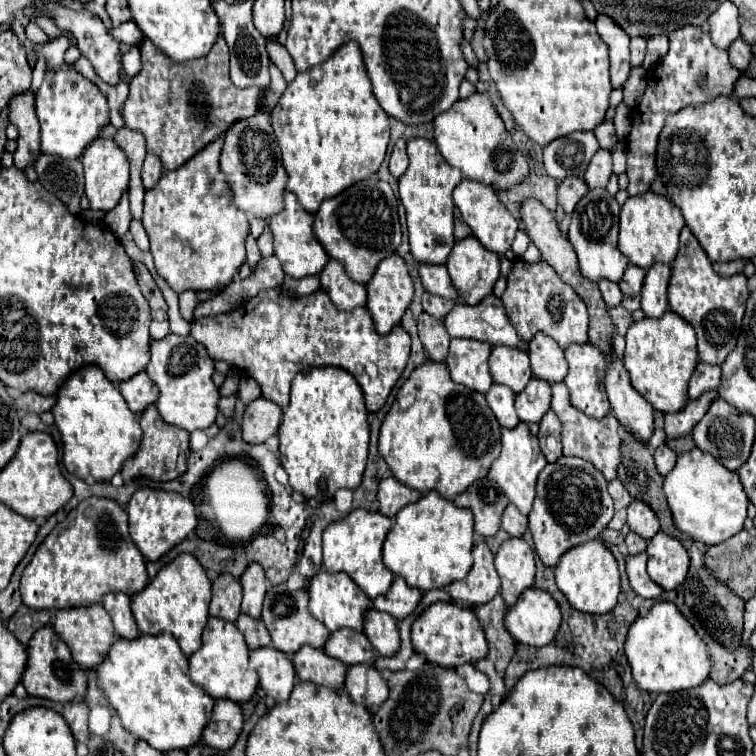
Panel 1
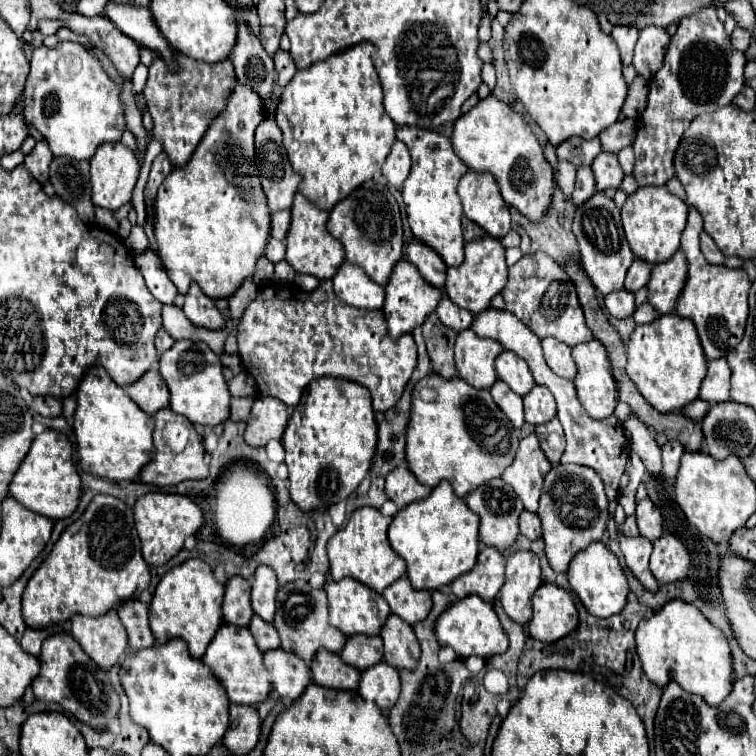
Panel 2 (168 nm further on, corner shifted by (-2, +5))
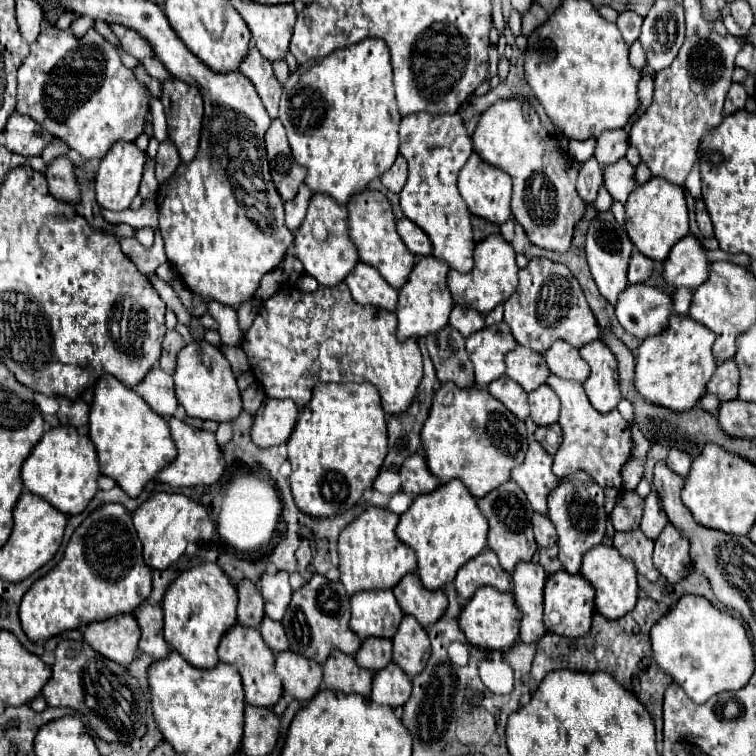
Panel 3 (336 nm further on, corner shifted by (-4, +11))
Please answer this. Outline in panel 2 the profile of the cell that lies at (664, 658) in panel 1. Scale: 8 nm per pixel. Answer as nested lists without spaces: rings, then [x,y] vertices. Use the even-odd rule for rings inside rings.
[[[672,599],[658,613],[642,619],[636,629],[636,653],[646,677],[660,687],[676,681],[682,689],[702,695],[714,707],[730,693],[734,679],[730,677],[732,661],[728,639],[690,603]]]

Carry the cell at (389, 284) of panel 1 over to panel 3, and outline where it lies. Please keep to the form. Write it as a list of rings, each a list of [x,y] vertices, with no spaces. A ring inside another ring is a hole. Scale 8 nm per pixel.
[[[422,257],[416,263],[408,283],[400,289],[400,301],[398,301],[398,309],[396,309],[400,341],[406,341],[410,337],[414,337],[414,339],[426,337],[430,333],[438,333],[440,329],[444,329],[448,325],[448,317],[454,307],[452,295],[446,285],[448,271],[450,271],[450,267],[444,261],[438,261],[434,257]]]

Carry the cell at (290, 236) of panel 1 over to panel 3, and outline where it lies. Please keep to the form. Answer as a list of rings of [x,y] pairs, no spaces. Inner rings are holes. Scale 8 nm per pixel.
[[[328,195],[312,197],[306,219],[296,233],[294,247],[296,247],[296,257],[304,263],[304,271],[312,275],[320,285],[326,285],[326,287],[340,285],[344,277],[360,261],[358,249],[352,243],[350,233],[348,233],[348,209],[344,205],[338,205]]]

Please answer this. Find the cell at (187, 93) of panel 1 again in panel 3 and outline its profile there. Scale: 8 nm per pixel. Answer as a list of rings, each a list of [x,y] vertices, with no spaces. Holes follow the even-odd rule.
[[[180,79],[164,81],[162,103],[168,119],[168,137],[178,147],[184,163],[190,163],[198,151],[204,103],[200,91]]]

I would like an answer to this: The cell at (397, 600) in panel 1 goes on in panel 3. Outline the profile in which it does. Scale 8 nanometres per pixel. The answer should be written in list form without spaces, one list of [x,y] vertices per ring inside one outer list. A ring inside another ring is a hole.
[[[416,573],[406,575],[394,589],[394,595],[406,615],[412,615],[420,625],[430,627],[436,623],[448,609],[448,597],[442,589],[430,591],[422,585]]]

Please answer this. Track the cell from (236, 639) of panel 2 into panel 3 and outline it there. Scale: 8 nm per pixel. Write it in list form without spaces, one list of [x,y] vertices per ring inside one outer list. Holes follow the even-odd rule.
[[[234,625],[222,637],[218,653],[220,653],[220,661],[230,663],[230,665],[234,665],[240,671],[242,685],[244,685],[244,695],[246,695],[246,703],[248,705],[254,705],[254,707],[272,707],[272,705],[276,705],[280,695],[286,693],[284,691],[284,683],[280,681],[278,671],[276,671],[276,657],[270,651],[270,647],[264,643],[264,639],[262,639],[258,629],[248,629],[248,627],[242,627],[242,625]]]

